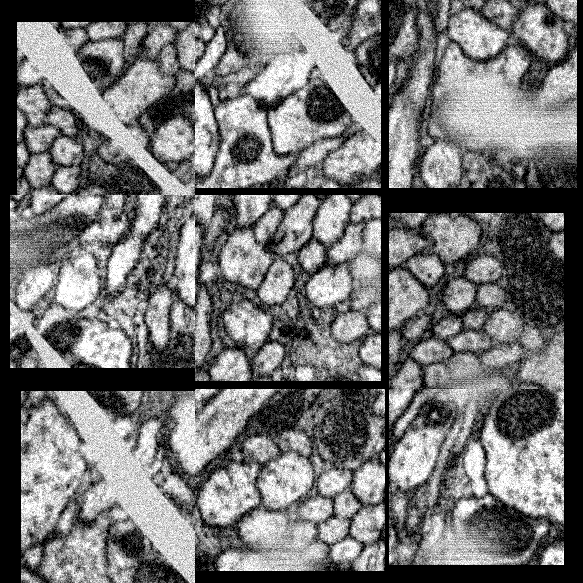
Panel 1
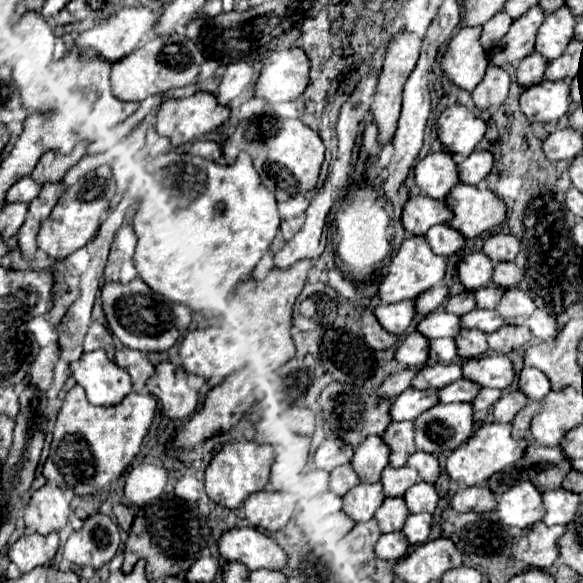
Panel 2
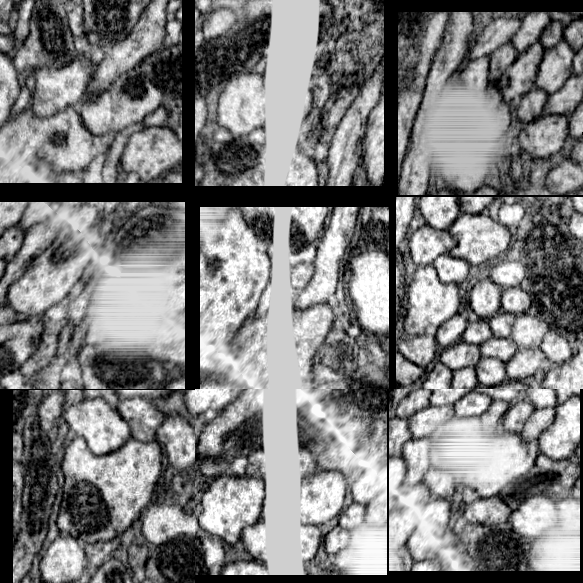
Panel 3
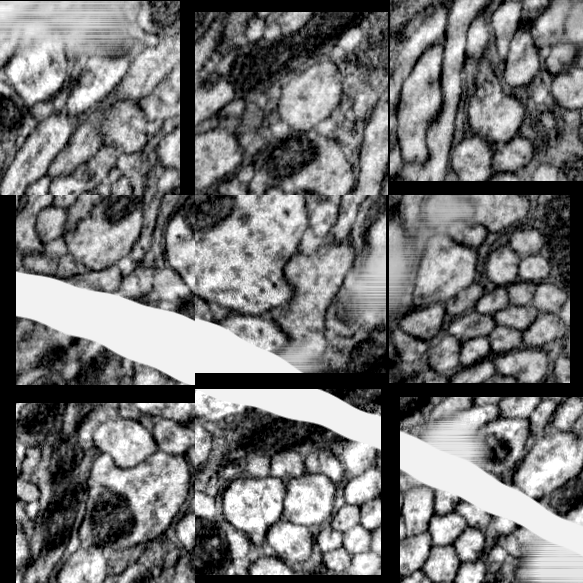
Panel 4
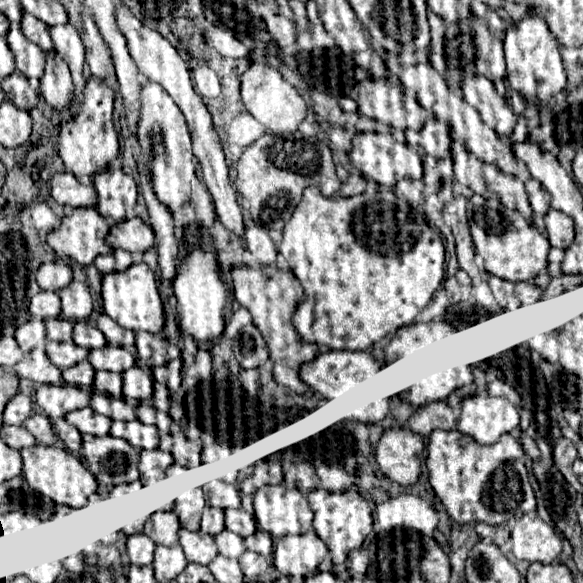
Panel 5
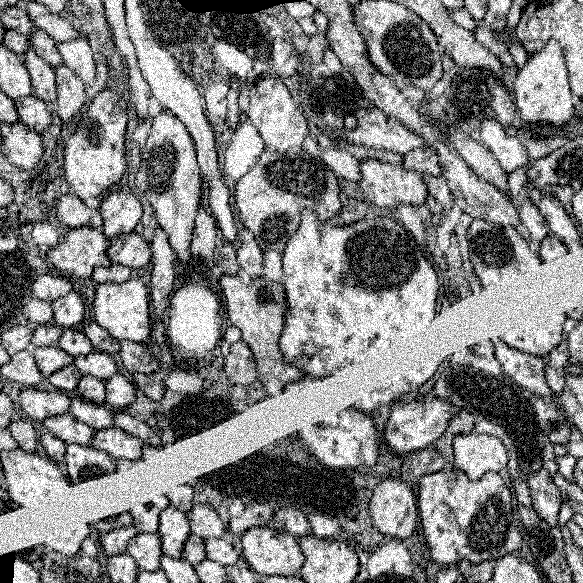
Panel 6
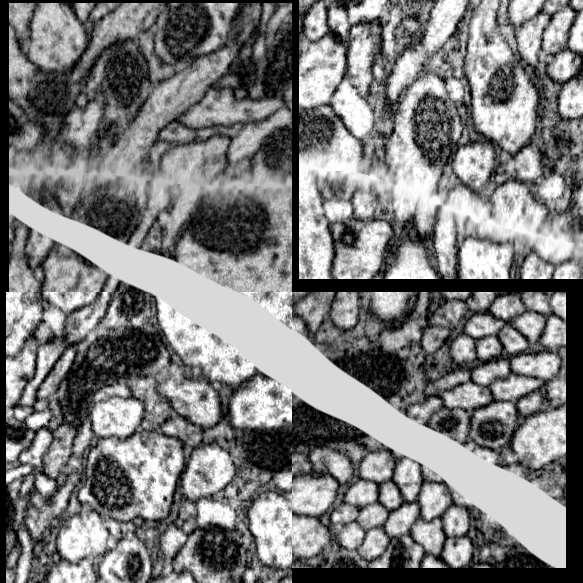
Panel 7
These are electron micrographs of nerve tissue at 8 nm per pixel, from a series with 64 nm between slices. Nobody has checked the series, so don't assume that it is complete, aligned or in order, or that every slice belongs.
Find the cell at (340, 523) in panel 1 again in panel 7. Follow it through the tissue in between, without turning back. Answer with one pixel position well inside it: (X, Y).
(374, 516)

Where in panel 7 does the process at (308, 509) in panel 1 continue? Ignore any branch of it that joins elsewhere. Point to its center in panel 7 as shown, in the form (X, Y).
(363, 493)

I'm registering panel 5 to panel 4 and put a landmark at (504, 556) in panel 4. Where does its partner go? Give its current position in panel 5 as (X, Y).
(113, 567)

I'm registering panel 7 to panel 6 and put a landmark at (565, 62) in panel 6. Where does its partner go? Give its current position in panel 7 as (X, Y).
(36, 17)

